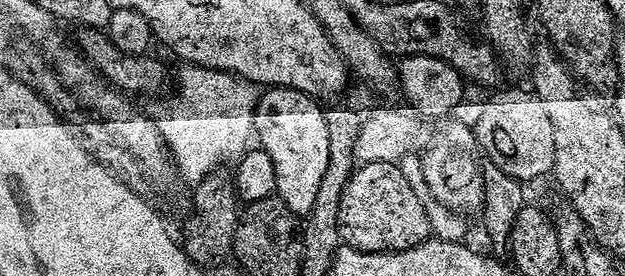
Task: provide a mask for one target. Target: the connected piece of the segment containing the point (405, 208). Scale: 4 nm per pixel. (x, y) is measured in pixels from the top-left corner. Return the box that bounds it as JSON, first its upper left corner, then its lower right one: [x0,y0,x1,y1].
[340,163,432,253]

